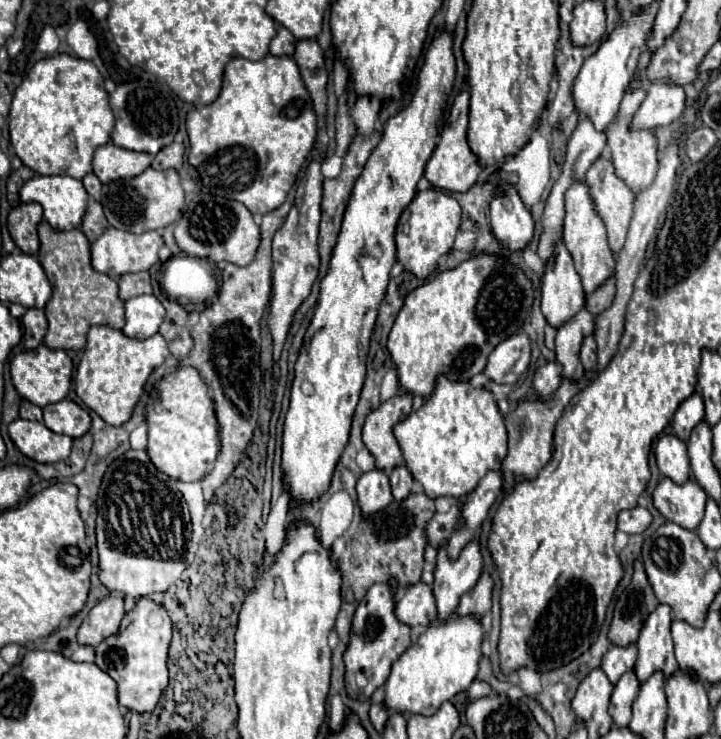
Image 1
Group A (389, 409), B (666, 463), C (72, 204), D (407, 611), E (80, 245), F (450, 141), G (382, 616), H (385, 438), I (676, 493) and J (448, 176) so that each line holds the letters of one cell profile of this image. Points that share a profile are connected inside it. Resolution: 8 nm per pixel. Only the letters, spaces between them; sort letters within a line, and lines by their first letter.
A H
B
C
D
E
F J
G
I

